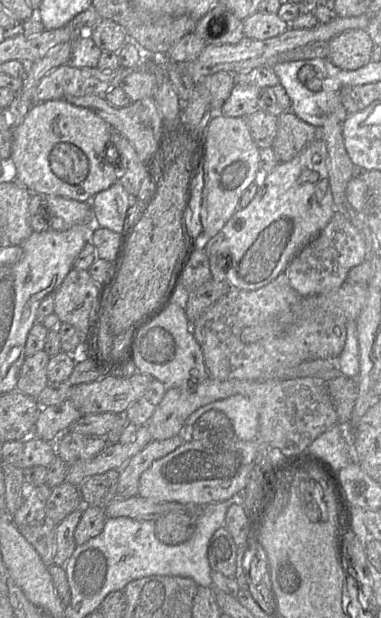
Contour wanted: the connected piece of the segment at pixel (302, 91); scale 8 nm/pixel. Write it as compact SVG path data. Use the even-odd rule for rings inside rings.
M325 58L304 59L281 62L272 66L279 78L279 84L285 89L290 98L290 111L304 122L319 128L330 115L336 115L340 122L348 116L334 85L325 85L318 92L309 90L298 77L298 70L304 65L314 67L317 78L323 80Z

